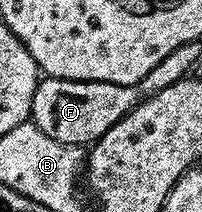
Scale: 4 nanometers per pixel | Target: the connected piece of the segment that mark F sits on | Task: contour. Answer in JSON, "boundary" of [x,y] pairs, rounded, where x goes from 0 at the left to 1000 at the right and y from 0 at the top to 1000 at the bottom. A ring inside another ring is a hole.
{"boundary":[[[213,358],[158,467],[149,547],[168,590],[238,637],[238,656],[277,656],[277,675],[322,684],[441,693],[683,500],[693,458],[673,434],[668,406],[530,382],[361,382]]]}

